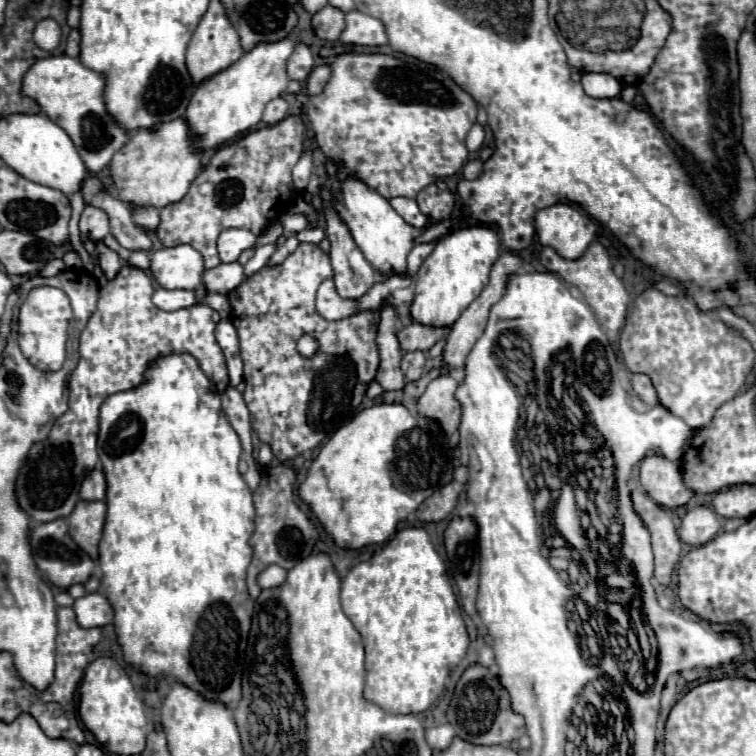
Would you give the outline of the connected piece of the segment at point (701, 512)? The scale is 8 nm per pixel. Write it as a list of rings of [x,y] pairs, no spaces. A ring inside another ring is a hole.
[[[697,505],[697,507],[689,509],[687,515],[683,517],[679,537],[683,543],[687,543],[691,547],[699,547],[699,545],[711,541],[719,531],[721,531],[719,515],[707,505]]]

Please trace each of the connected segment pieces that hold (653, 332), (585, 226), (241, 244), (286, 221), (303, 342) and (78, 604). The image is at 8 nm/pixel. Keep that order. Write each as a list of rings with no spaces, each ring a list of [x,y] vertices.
[[[645,289],[635,299],[619,347],[627,369],[649,375],[661,405],[693,429],[705,427],[715,409],[737,395],[755,359],[751,343],[733,335],[713,313],[699,311],[687,297],[663,295],[657,289]]]
[[[569,203],[551,205],[535,217],[541,245],[555,247],[565,259],[577,259],[595,239],[597,225],[581,209]]]
[[[225,229],[219,239],[217,239],[217,251],[219,251],[219,259],[223,263],[231,263],[237,261],[239,255],[253,247],[257,241],[257,235],[247,231],[247,229]]]
[[[286,213],[280,217],[279,221],[283,226],[285,237],[299,233],[301,229],[308,225],[307,217],[304,215],[289,215],[289,213]]]
[[[305,335],[303,339],[299,339],[297,347],[299,347],[299,353],[301,353],[303,357],[311,357],[311,355],[315,355],[315,351],[317,351],[317,343],[315,343],[315,339],[311,339],[309,335]]]
[[[87,593],[73,603],[81,627],[103,627],[113,621],[113,607],[103,593]]]

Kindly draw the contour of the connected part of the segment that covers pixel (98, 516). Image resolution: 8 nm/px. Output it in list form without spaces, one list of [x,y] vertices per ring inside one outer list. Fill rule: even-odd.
[[[79,501],[67,517],[71,539],[75,539],[91,559],[97,559],[97,543],[101,539],[105,513],[107,505],[103,501]]]

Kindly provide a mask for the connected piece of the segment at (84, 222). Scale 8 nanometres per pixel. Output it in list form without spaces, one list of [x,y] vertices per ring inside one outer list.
[[[85,205],[83,213],[81,213],[79,229],[81,229],[83,235],[85,233],[91,233],[93,241],[101,241],[111,231],[109,217],[107,217],[107,213],[103,209],[93,207],[93,205]]]

